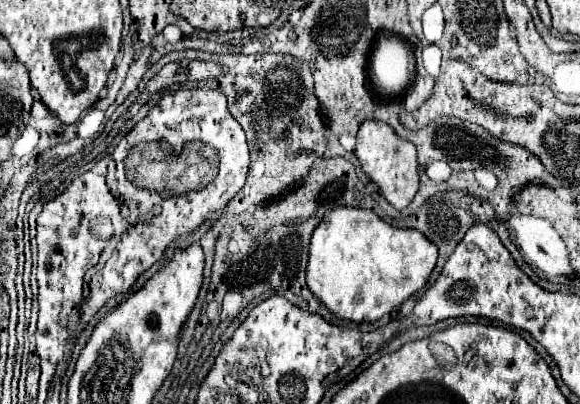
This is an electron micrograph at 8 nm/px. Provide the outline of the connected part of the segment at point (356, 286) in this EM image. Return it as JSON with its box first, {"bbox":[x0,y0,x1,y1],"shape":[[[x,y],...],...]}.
{"bbox":[307,207,437,323],"shape":[[[339,207],[327,211],[323,223],[313,231],[307,263],[307,285],[321,303],[339,319],[351,323],[375,323],[383,315],[401,307],[409,297],[419,293],[437,263],[437,247],[415,229],[397,229],[379,219],[373,211]]]}

